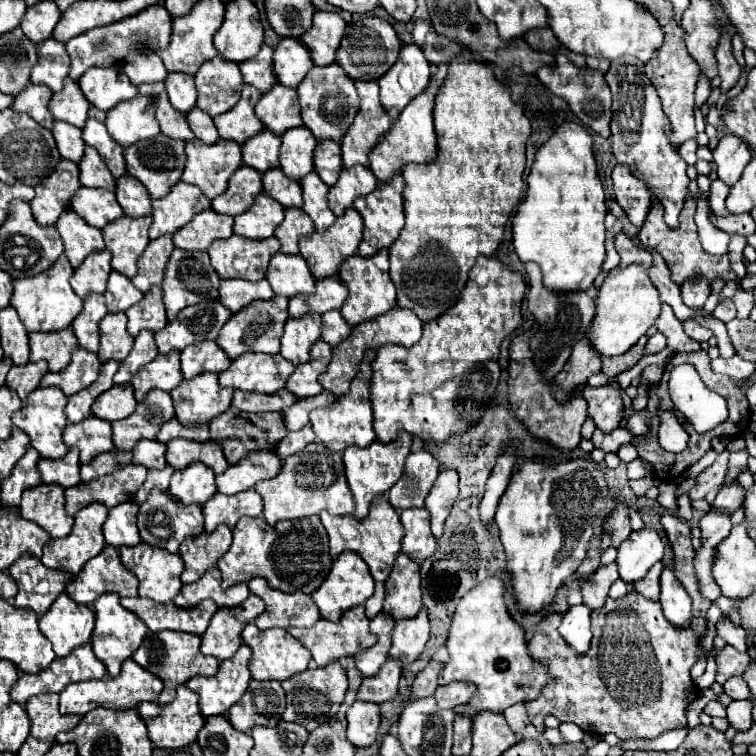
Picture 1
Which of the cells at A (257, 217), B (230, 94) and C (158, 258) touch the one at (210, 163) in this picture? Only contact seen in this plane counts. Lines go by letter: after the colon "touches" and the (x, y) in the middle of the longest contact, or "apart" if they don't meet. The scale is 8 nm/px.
A: apart
B: apart
C: apart

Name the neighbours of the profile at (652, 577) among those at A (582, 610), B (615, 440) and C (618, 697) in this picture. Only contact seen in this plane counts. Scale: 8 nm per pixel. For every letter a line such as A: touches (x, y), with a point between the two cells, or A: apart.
A: apart
B: apart
C: touches (645, 596)

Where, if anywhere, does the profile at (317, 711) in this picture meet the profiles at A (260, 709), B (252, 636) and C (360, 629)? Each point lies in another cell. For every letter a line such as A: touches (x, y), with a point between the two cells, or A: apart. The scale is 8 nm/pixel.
A: touches (285, 699)
B: touches (295, 674)
C: touches (326, 665)

